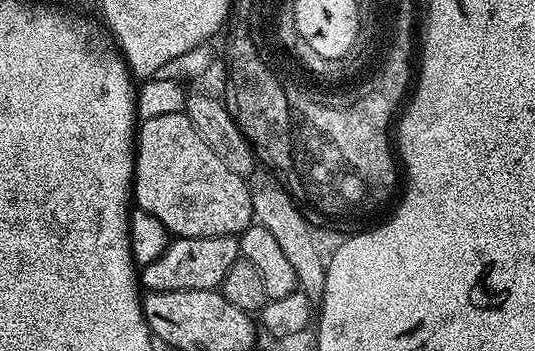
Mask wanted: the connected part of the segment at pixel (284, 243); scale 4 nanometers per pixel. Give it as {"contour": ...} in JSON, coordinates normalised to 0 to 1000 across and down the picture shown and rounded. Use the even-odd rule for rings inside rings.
{"contour":[[[497,510],[482,536],[477,530],[469,541],[467,570],[480,644],[501,652],[501,664],[516,675],[516,689],[523,695],[523,709],[531,709],[546,766],[553,766],[555,826],[566,829],[587,858],[600,855],[609,809],[613,749],[606,726],[602,738],[602,721],[587,687],[589,650],[564,615],[564,595],[557,587],[548,553],[540,541],[527,544],[525,527],[516,513]]]}

